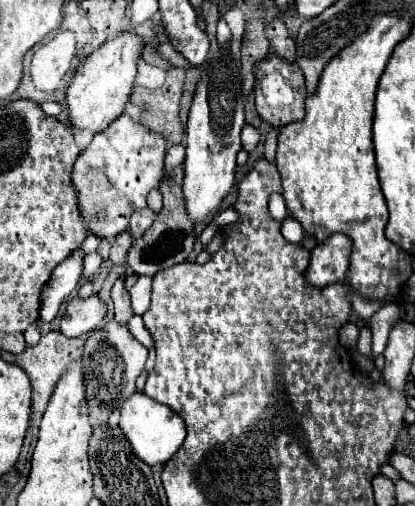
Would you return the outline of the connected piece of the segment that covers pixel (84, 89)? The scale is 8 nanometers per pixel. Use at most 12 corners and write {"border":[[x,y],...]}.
{"border":[[142,39],[106,41],[74,73],[68,125],[102,133],[134,87]]}

